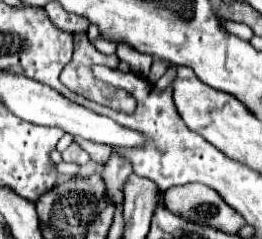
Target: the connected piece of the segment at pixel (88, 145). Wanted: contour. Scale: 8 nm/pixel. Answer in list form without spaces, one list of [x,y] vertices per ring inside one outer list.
[[[76,139],[76,143],[90,153],[92,161],[96,161],[100,165],[106,163],[108,157],[110,157],[110,153],[112,153],[112,149],[108,145],[98,145],[98,143],[92,143],[92,141],[82,141],[82,139]]]

